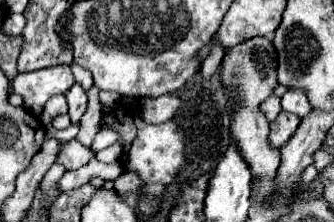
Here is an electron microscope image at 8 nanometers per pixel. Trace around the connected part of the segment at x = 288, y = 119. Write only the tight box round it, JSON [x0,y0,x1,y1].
[269,112,301,148]

